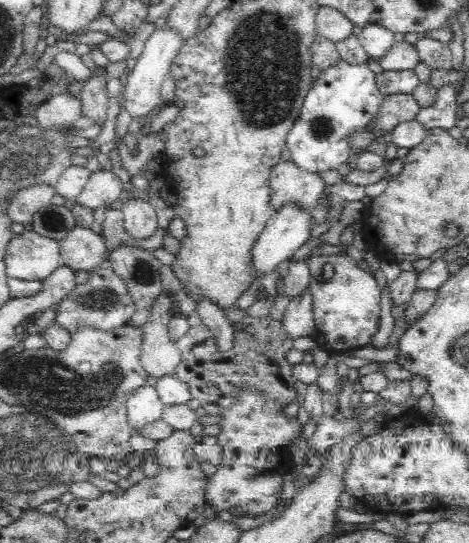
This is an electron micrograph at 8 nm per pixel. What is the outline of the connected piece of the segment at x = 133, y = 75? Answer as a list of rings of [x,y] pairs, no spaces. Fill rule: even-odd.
[[[156,28],[145,45],[143,54],[138,63],[132,64],[127,74],[127,80],[122,84],[122,93],[128,96],[127,109],[137,117],[143,117],[154,109],[158,109],[162,103],[159,90],[163,78],[170,72],[171,64],[175,61],[177,54],[183,49],[186,38],[172,28]]]

